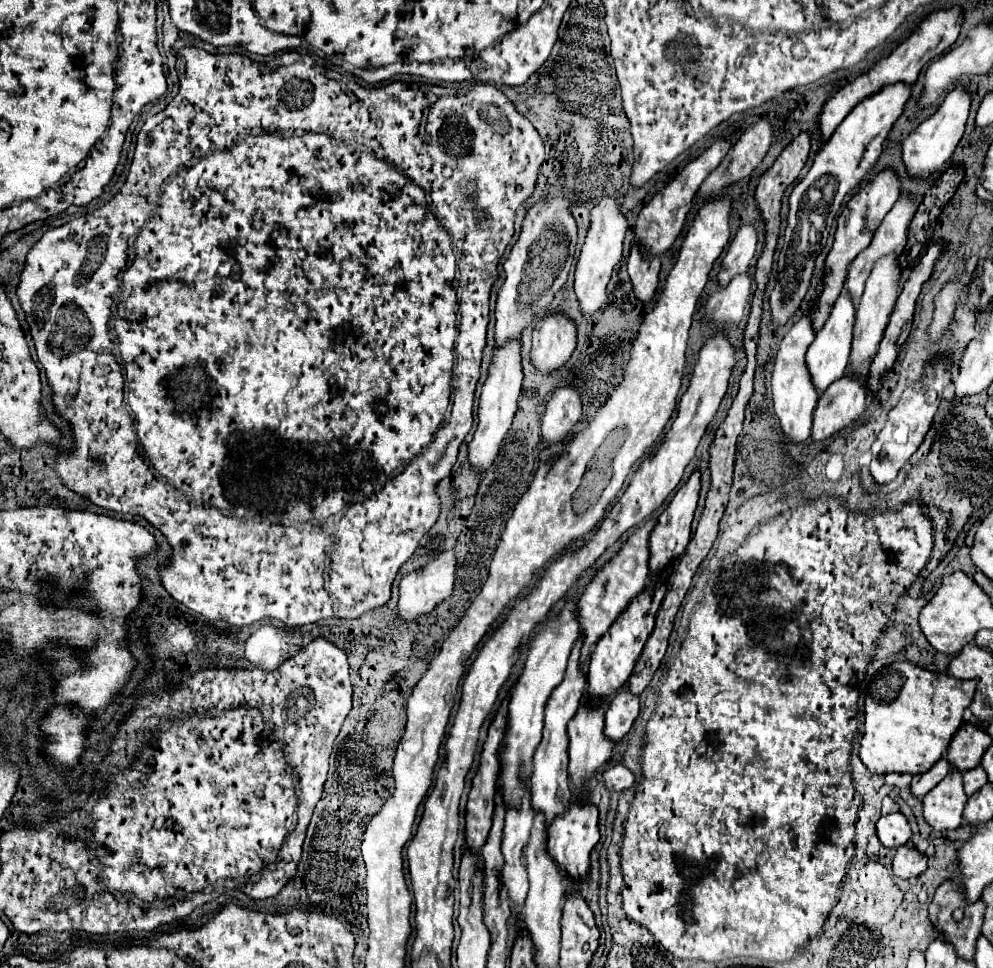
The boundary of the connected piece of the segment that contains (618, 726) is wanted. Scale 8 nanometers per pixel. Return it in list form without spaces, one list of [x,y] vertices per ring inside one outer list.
[[[620,689],[616,697],[608,703],[604,735],[612,743],[622,741],[628,735],[636,717],[638,717],[638,697],[628,695],[626,689]]]

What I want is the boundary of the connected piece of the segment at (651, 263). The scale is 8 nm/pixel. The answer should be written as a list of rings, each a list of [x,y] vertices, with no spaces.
[[[632,243],[632,251],[628,257],[628,275],[634,285],[634,295],[648,303],[652,301],[656,289],[658,289],[658,277],[660,277],[660,259],[644,259],[640,255],[640,249],[636,243]]]

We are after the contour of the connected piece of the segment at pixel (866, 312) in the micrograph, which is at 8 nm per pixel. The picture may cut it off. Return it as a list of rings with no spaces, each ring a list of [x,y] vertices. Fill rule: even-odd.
[[[892,253],[888,257],[882,257],[878,259],[878,263],[874,265],[868,281],[866,281],[866,289],[864,289],[864,295],[858,303],[858,311],[856,311],[856,323],[854,323],[854,339],[852,339],[852,353],[850,353],[850,375],[864,381],[866,377],[862,373],[858,373],[858,367],[862,367],[866,361],[870,361],[876,351],[878,351],[878,345],[884,337],[884,331],[886,331],[886,325],[888,325],[888,319],[890,319],[890,313],[894,309],[894,303],[900,295],[900,279],[902,279],[902,271],[898,269],[898,263],[896,263],[896,255],[898,253]]]

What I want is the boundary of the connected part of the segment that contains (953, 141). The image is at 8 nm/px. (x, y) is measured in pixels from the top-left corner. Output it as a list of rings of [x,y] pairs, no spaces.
[[[954,89],[938,105],[934,115],[930,115],[926,121],[922,121],[916,127],[916,131],[904,141],[904,145],[902,145],[902,163],[904,163],[910,179],[926,181],[936,171],[942,171],[946,167],[946,163],[954,155],[954,149],[956,149],[958,141],[964,135],[968,109],[970,109],[970,95],[966,91],[962,91],[962,89]]]

